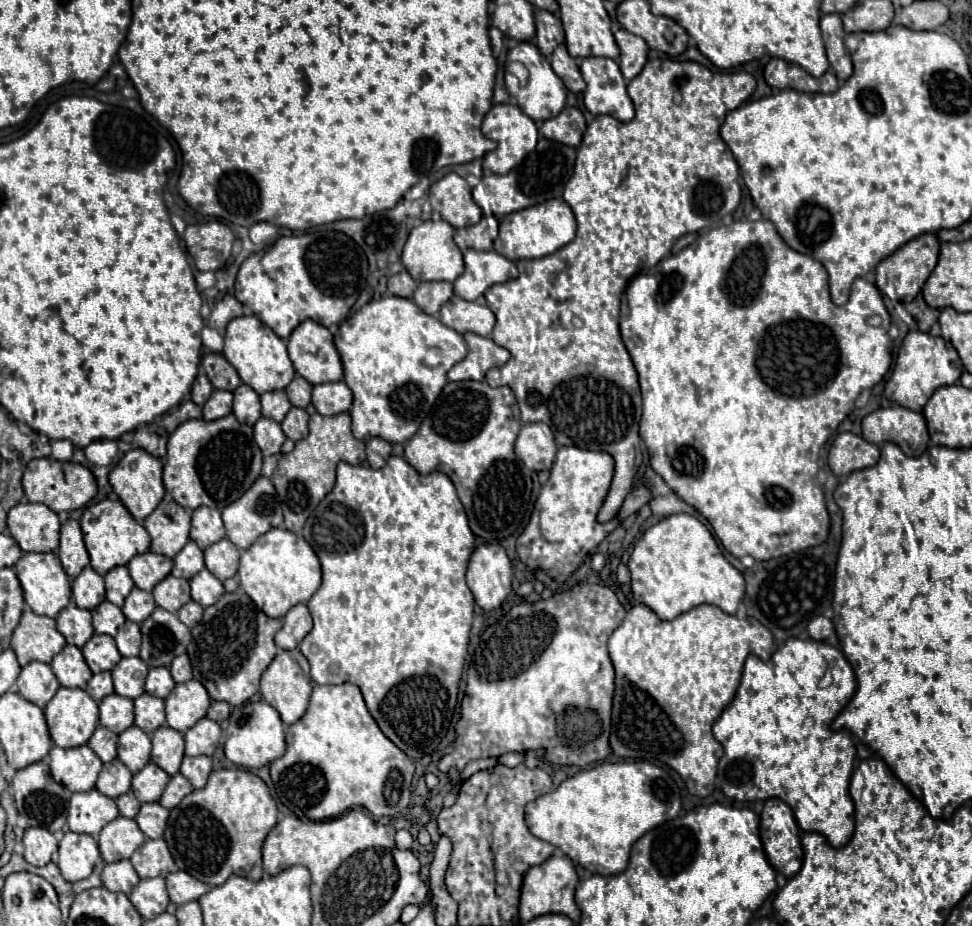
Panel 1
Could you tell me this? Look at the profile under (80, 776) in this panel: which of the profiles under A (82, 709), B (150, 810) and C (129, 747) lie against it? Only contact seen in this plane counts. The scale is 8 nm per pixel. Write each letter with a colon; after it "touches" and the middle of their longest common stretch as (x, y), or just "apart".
A: touches (69, 748)
B: apart
C: apart

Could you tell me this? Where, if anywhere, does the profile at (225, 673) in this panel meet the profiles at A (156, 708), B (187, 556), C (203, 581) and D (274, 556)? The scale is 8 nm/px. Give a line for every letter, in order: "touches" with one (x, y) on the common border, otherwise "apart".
A: apart
B: apart
C: touches (217, 600)
D: touches (257, 606)

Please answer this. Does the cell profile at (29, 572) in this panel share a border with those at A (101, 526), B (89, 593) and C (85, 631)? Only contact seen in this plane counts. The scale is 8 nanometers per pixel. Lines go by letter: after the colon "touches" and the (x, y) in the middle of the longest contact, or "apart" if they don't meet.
A: apart
B: touches (71, 590)
C: touches (62, 608)

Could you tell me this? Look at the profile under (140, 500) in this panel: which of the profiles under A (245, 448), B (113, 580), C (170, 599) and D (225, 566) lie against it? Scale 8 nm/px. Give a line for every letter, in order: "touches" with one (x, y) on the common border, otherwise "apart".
A: touches (162, 476)
B: apart
C: apart
D: apart

